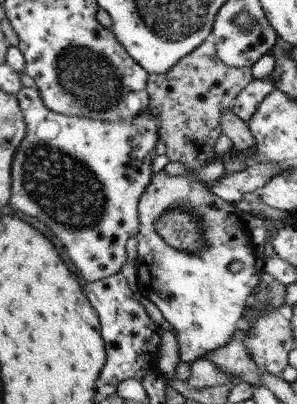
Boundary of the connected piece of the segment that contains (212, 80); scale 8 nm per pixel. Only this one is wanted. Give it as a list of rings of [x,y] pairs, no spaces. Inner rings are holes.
[[[206,39],[196,50],[186,55],[180,63],[174,64],[172,70],[164,74],[149,74],[148,92],[149,108],[152,116],[158,120],[158,136],[166,145],[166,155],[172,162],[182,162],[188,172],[198,170],[204,163],[214,159],[214,145],[222,134],[221,116],[233,106],[233,101],[240,92],[253,82],[252,68],[236,68],[227,65],[217,55],[216,43]]]

